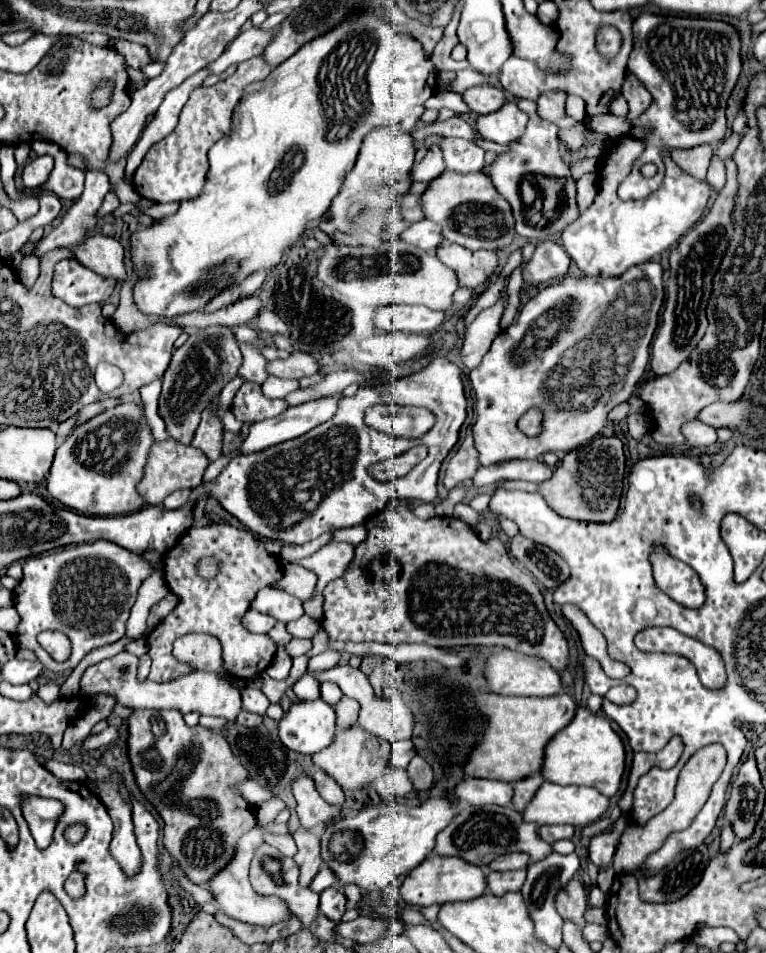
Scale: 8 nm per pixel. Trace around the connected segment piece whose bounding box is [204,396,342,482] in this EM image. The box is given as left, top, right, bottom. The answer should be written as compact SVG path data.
M332 396L332 398L320 398L320 400L314 400L314 402L306 402L306 404L300 404L300 406L292 406L288 410L284 410L280 416L276 418L270 418L270 420L262 420L262 422L256 422L249 428L248 438L242 442L242 446L226 456L220 456L216 462L212 462L204 474L204 482L210 482L214 480L226 466L232 458L240 456L240 454L254 454L254 452L260 452L260 450L266 450L270 446L276 446L276 444L282 444L286 440L292 440L292 438L298 438L306 432L310 432L312 428L316 428L318 424L330 420L334 414L336 414L336 404L342 396Z

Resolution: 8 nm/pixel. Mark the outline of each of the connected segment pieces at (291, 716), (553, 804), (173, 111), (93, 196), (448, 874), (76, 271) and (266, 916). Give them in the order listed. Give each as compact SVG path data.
M322 698L298 702L280 720L280 740L294 752L316 754L330 746L336 732L336 714Z
M544 782L532 802L528 804L524 812L526 822L536 824L572 824L572 826L588 826L594 824L604 816L604 812L610 808L610 798L600 794L596 788L586 786L560 786L552 782Z
M200 70L198 74L194 74L192 78L188 78L182 86L178 86L176 90L170 90L170 94L168 94L168 96L164 98L164 102L160 104L158 112L156 112L156 114L150 118L150 122L146 124L146 128L144 128L140 140L136 142L134 150L130 152L128 164L126 164L126 168L124 168L124 172L126 172L126 174L124 174L124 180L130 178L130 176L134 174L134 170L142 164L142 158L144 158L144 154L148 152L148 148L150 148L154 142L162 140L166 134L170 134L170 132L176 128L178 114L180 114L182 106L186 104L190 92L192 92L194 88L198 88L210 74L212 74L210 70Z
M86 172L86 188L84 194L68 208L64 220L60 226L56 226L46 238L42 238L36 248L34 248L34 256L40 258L46 252L52 250L52 246L66 246L72 248L80 242L84 242L84 238L94 230L96 226L96 210L100 208L104 196L110 190L110 182L108 176L102 172Z
M430 854L416 870L412 870L402 884L402 900L414 908L424 908L430 904L446 904L446 902L466 902L482 896L486 892L486 876L480 866L472 866L462 858L452 856L436 856Z
M60 260L54 268L52 292L74 308L86 304L104 304L116 288L114 278L104 278L78 260Z
M272 822L262 828L254 828L248 834L244 834L240 838L238 848L236 848L234 860L222 872L218 872L208 884L208 888L212 890L212 894L216 898L218 910L226 912L228 916L232 916L236 920L242 920L242 922L248 922L248 924L256 924L256 926L272 926L272 924L278 924L278 922L286 922L286 920L290 920L294 916L284 900L280 900L276 896L260 896L260 894L256 894L252 884L250 884L250 880L248 880L248 866L250 866L252 854L258 850L258 846L263 844L263 836L266 832L286 834L288 832L287 824Z

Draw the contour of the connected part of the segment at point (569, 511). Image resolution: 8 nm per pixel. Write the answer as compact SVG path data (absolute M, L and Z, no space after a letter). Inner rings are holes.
M604 436L604 438L594 438L590 444L568 452L558 464L558 468L554 470L554 476L538 486L522 480L508 480L502 482L500 486L504 490L524 490L524 492L536 490L538 494L544 496L548 506L564 518L610 522L614 520L620 506L620 496L624 486L622 478L624 478L622 442L616 436Z

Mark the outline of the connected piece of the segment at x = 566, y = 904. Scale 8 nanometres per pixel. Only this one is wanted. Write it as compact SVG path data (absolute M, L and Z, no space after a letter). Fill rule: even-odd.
M572 880L568 886L564 886L564 890L556 896L556 910L562 916L562 920L570 920L574 924L578 924L580 928L586 926L584 920L584 912L588 908L586 902L586 890L580 882Z

